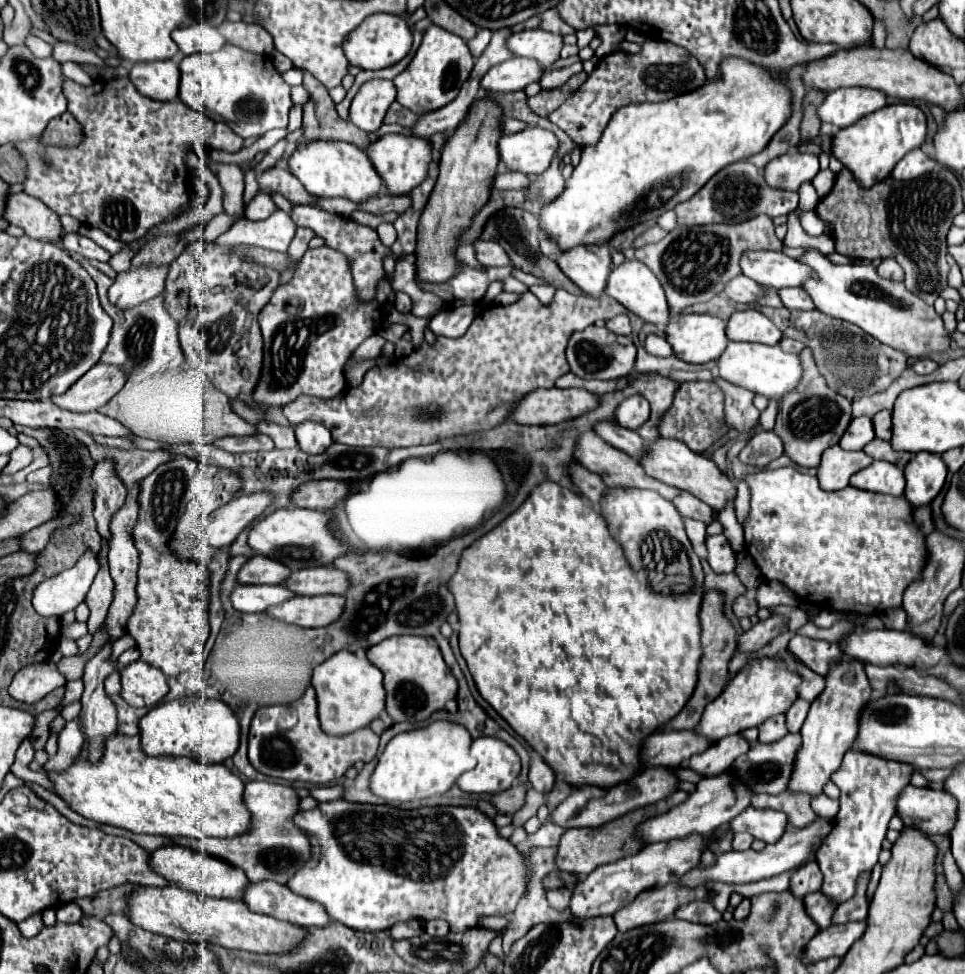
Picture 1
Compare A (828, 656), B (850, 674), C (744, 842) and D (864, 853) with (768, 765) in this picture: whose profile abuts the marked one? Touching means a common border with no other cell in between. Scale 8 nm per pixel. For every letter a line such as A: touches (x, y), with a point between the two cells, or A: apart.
A: apart
B: touches (793, 760)
C: apart
D: apart

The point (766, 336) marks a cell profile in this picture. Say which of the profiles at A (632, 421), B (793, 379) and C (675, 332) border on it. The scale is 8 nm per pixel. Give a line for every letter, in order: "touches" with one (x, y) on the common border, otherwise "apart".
A: apart
B: touches (755, 342)
C: touches (726, 331)

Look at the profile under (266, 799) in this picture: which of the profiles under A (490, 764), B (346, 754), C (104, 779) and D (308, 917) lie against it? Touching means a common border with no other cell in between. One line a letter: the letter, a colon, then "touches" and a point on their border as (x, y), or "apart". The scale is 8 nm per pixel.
A: apart
B: touches (275, 779)
C: touches (224, 837)
D: touches (270, 880)

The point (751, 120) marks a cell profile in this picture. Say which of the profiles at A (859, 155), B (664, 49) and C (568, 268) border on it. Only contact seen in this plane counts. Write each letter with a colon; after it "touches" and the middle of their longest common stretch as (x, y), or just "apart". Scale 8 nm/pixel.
A: apart
B: touches (643, 102)
C: touches (583, 244)

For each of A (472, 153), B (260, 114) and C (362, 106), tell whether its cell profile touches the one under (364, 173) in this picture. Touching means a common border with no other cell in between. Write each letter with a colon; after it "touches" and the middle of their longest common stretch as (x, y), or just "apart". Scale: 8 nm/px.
A: apart
B: apart
C: apart

